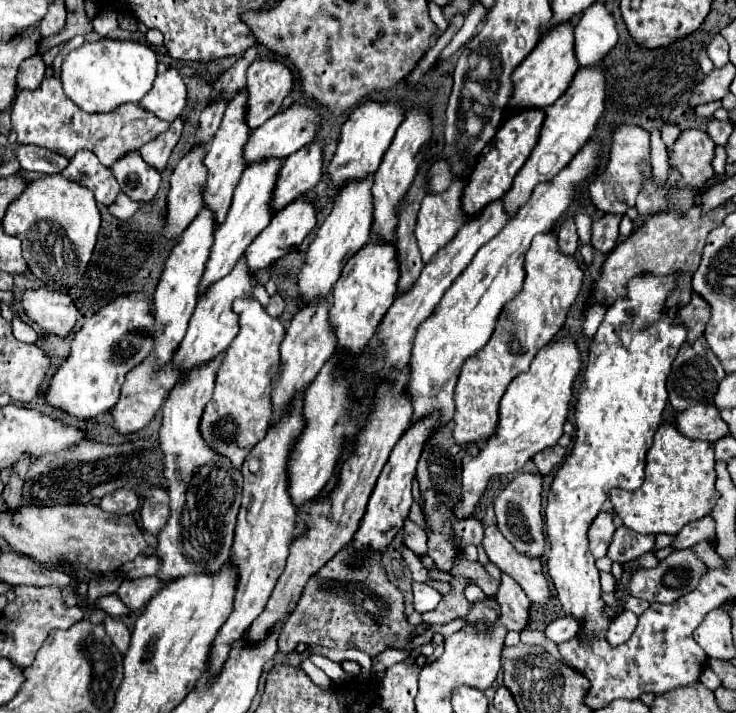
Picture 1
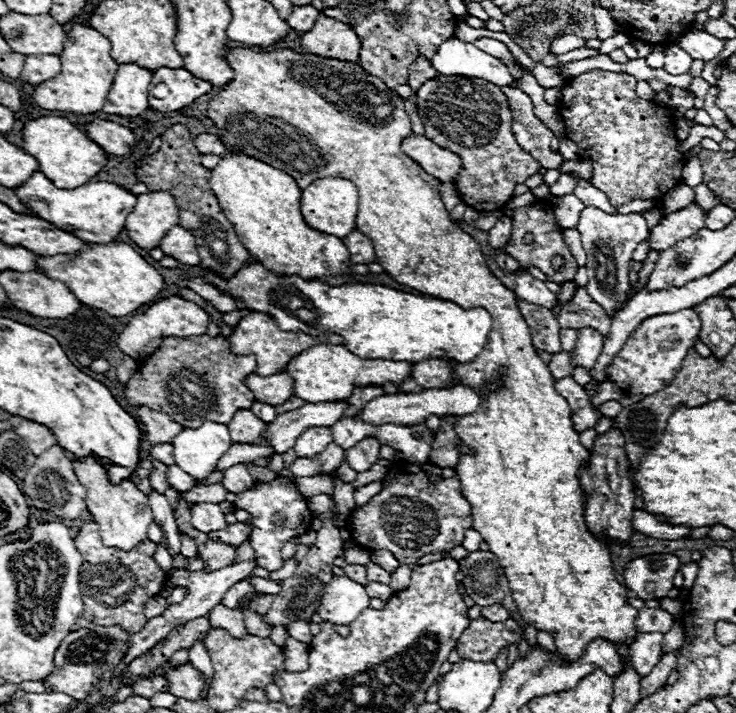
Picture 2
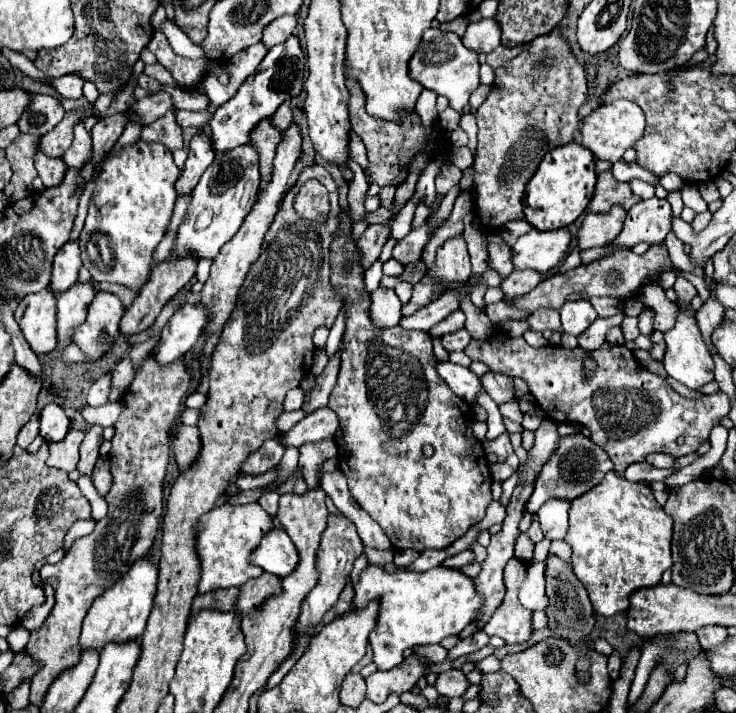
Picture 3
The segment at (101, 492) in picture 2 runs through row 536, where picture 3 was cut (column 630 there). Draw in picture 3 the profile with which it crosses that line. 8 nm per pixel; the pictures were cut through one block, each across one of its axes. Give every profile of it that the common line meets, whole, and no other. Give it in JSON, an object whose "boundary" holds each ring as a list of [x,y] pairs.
{"boundary":[[[614,100],[612,104],[604,104],[596,108],[590,116],[582,120],[582,126],[580,126],[582,146],[588,148],[594,154],[594,158],[608,160],[610,164],[614,164],[640,138],[640,134],[644,132],[644,126],[646,126],[644,112],[638,104],[630,100]]]}

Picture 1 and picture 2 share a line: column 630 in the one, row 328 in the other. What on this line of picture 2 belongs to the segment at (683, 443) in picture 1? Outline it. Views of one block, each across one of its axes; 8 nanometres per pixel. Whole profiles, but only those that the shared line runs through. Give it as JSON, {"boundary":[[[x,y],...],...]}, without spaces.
{"boundary":[[[234,48],[228,52],[228,64],[232,66],[234,70],[234,80],[228,82],[228,86],[214,96],[214,100],[210,102],[208,106],[208,118],[214,122],[216,126],[216,134],[222,136],[222,142],[228,146],[228,148],[242,148],[240,152],[248,154],[248,156],[254,156],[262,162],[268,162],[280,170],[284,170],[286,174],[290,174],[300,188],[306,188],[312,180],[316,178],[328,178],[328,176],[334,176],[334,178],[346,178],[350,182],[356,184],[358,188],[358,212],[356,212],[356,230],[360,230],[364,236],[368,236],[372,240],[372,246],[374,246],[374,256],[376,256],[376,262],[400,284],[406,284],[422,294],[428,294],[428,296],[436,296],[440,300],[450,300],[454,304],[458,304],[460,308],[468,310],[468,308],[484,308],[490,316],[492,316],[492,330],[490,330],[490,336],[488,336],[488,342],[484,346],[484,350],[476,356],[476,360],[468,362],[468,364],[462,364],[462,362],[452,362],[452,370],[454,370],[454,380],[456,384],[462,384],[462,386],[470,386],[470,388],[480,388],[486,380],[488,382],[500,382],[502,390],[500,392],[488,392],[486,400],[480,404],[480,408],[474,412],[474,414],[464,414],[464,416],[454,416],[454,430],[456,430],[456,436],[460,440],[462,446],[468,446],[470,448],[470,454],[460,454],[460,462],[456,466],[456,478],[460,480],[460,492],[464,494],[464,498],[468,498],[468,504],[470,504],[470,514],[472,514],[472,528],[480,532],[482,540],[490,546],[490,552],[496,554],[500,566],[504,568],[504,574],[508,578],[508,584],[510,584],[510,590],[512,590],[512,598],[522,614],[522,618],[530,624],[536,626],[536,630],[546,630],[552,634],[554,638],[554,644],[556,644],[556,650],[560,652],[560,656],[564,656],[566,660],[578,660],[584,652],[584,646],[588,642],[592,642],[594,638],[604,638],[604,640],[610,640],[614,644],[620,644],[620,642],[632,642],[634,636],[636,636],[636,628],[634,628],[634,620],[638,616],[638,610],[628,606],[626,604],[626,596],[628,596],[628,590],[626,586],[622,586],[616,578],[614,578],[614,568],[612,568],[612,560],[610,560],[610,552],[608,552],[608,546],[604,540],[598,540],[594,538],[588,528],[586,528],[586,522],[584,522],[584,494],[580,490],[580,482],[578,482],[578,468],[588,462],[588,450],[578,442],[578,432],[574,430],[572,426],[572,418],[570,418],[570,406],[568,402],[556,392],[554,388],[554,376],[550,374],[548,370],[548,364],[542,362],[542,358],[538,356],[534,344],[532,344],[532,336],[530,336],[530,328],[522,316],[522,312],[518,310],[518,298],[516,294],[506,288],[488,268],[486,264],[486,258],[482,254],[482,248],[480,244],[470,236],[466,234],[452,218],[450,218],[450,212],[446,210],[442,198],[440,198],[440,180],[430,176],[428,172],[424,172],[412,158],[408,158],[404,152],[402,152],[402,140],[412,136],[412,122],[410,122],[410,114],[406,112],[406,106],[404,106],[404,98],[398,96],[392,88],[388,88],[380,78],[368,74],[362,66],[354,64],[354,62],[344,62],[344,60],[332,60],[332,58],[320,58],[320,56],[314,56],[314,54],[296,54],[292,50],[274,50],[274,52],[266,52],[266,54],[258,54],[258,52],[252,52],[252,50],[246,50],[246,48]]]}

